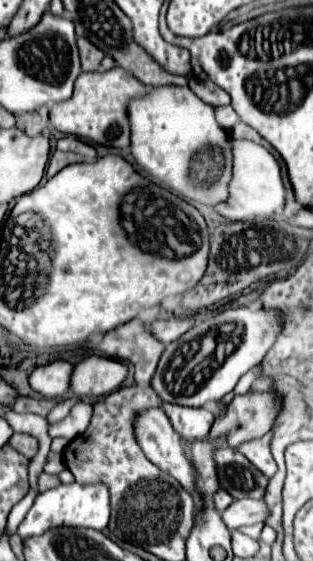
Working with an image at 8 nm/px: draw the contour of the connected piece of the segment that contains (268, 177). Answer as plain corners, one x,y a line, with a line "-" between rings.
234,140
234,176
230,182
230,198
224,204
214,206
214,210
228,220
248,222
254,218
270,218
282,208
284,208
284,184
278,162
264,146
248,140

